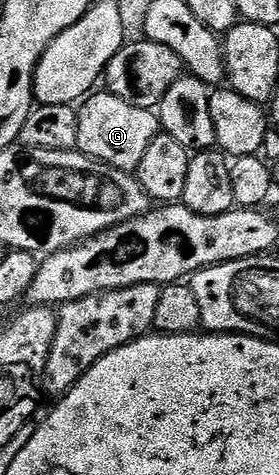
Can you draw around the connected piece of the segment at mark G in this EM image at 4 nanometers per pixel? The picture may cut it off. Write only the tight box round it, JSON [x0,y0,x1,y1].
[77,91,160,173]

